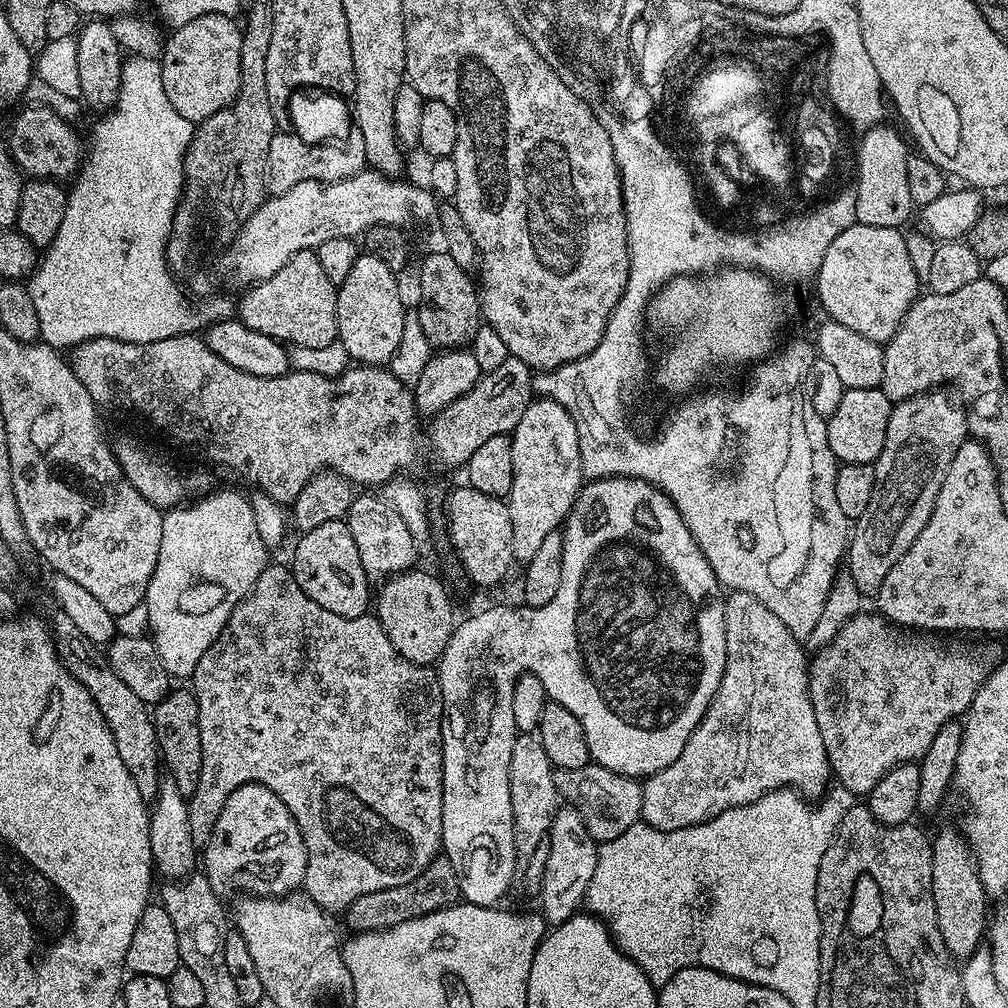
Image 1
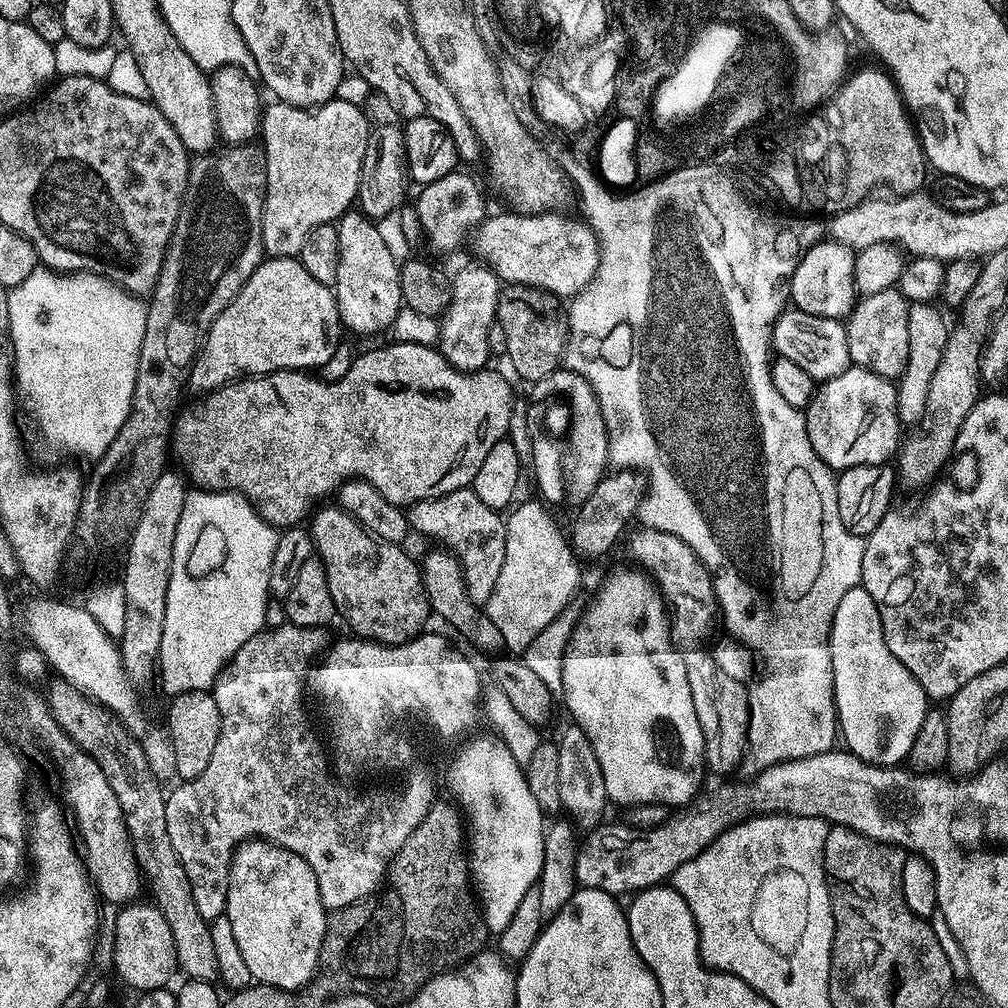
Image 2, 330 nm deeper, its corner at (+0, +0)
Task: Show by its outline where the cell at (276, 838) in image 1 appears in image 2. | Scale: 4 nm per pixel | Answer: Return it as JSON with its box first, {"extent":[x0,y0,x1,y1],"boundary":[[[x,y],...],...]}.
{"extent":[226,838,329,992],"boundary":[[[253,838],[241,844],[232,853],[232,866],[228,870],[226,915],[253,981],[294,992],[304,988],[317,975],[319,952],[328,929],[329,913],[320,897],[314,870],[310,870],[310,866],[298,854],[280,844],[273,844],[271,840]]]}

